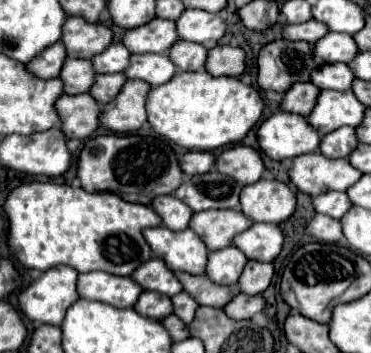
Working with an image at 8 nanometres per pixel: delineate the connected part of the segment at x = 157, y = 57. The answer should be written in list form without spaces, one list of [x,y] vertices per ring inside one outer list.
[[[134,54],[124,74],[128,78],[140,78],[152,86],[160,86],[166,84],[176,72],[178,68],[166,54]]]

